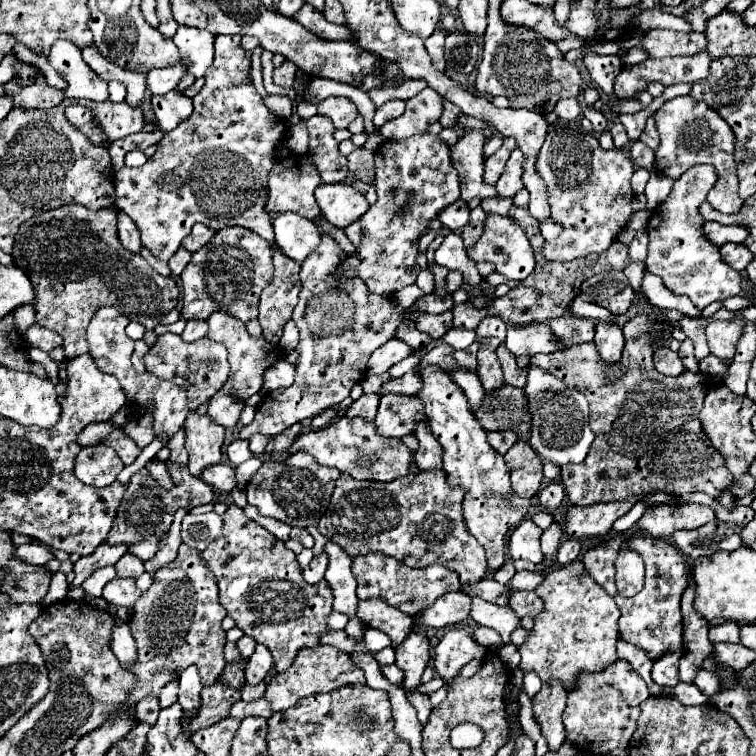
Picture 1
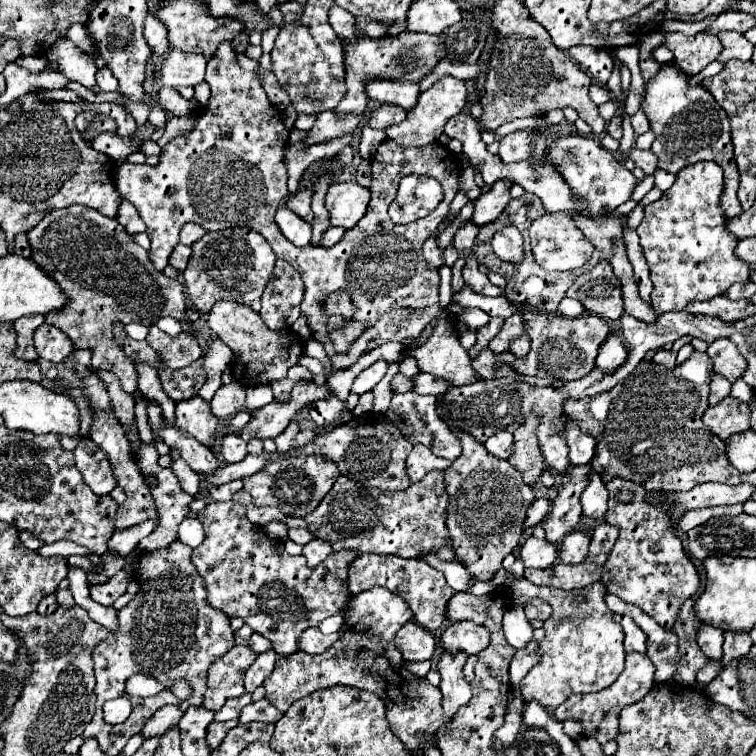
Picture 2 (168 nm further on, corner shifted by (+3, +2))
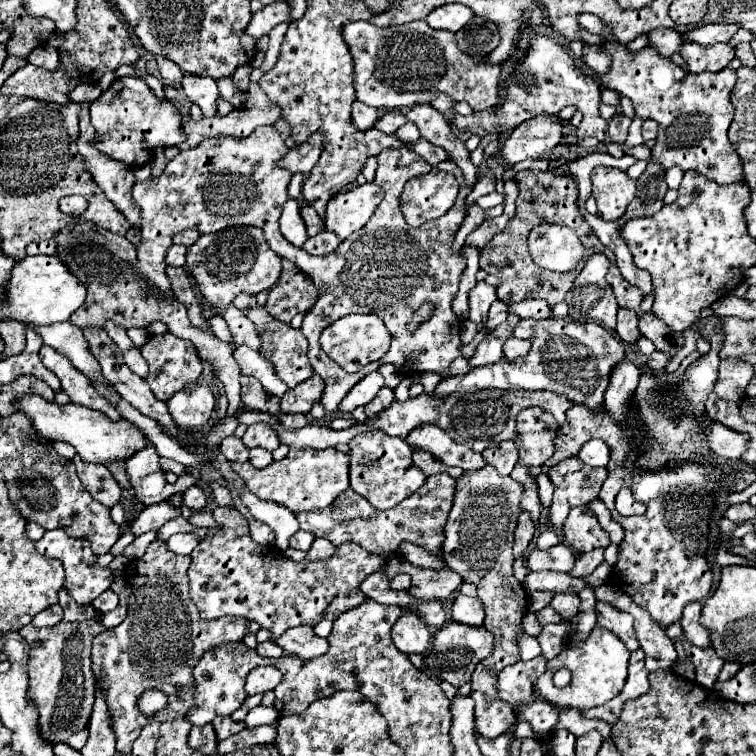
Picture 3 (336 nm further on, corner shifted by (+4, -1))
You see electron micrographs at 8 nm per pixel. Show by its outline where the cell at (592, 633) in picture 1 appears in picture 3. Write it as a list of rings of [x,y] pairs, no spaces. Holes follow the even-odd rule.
[[[597,624],[587,642],[583,642],[581,646],[575,646],[569,640],[567,646],[561,650],[561,654],[547,662],[545,674],[539,676],[539,680],[535,684],[537,694],[545,696],[545,700],[549,700],[551,704],[557,704],[561,708],[589,710],[595,706],[603,706],[605,702],[609,702],[613,696],[617,696],[623,690],[625,680],[627,680],[627,660],[629,660],[629,650],[625,648],[625,644],[621,640],[617,640],[617,636],[613,636],[609,630],[605,630]],[[561,666],[569,668],[573,674],[571,684],[565,688],[557,688],[553,684],[553,674]]]

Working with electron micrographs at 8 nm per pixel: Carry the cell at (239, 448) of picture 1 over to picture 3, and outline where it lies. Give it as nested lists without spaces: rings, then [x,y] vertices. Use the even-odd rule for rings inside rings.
[[[237,436],[225,438],[221,442],[221,452],[229,462],[247,462],[249,460],[249,448],[245,448],[245,444]]]

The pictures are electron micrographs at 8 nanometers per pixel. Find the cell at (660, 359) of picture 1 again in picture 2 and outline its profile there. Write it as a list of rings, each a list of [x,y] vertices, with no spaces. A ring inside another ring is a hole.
[[[658,349],[654,353],[652,361],[658,363],[658,365],[664,365],[664,367],[670,367],[672,369],[672,367],[676,367],[676,353],[674,351],[666,351],[666,349]]]

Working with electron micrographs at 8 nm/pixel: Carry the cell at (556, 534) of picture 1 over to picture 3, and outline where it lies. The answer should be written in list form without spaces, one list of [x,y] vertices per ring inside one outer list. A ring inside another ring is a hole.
[[[577,456],[565,458],[549,468],[549,480],[555,486],[553,504],[549,508],[551,524],[561,530],[573,506],[583,506],[599,498],[601,484],[607,478],[605,468],[589,468]]]

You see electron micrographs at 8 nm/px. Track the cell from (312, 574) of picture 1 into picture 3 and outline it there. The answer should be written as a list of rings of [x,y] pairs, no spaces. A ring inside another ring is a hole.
[[[315,538],[311,550],[307,552],[307,558],[311,558],[311,560],[323,560],[323,558],[333,556],[333,552],[335,552],[335,546],[327,538]]]

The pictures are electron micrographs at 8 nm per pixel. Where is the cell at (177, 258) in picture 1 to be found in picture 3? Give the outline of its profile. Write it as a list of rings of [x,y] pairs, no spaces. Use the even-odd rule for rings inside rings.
[[[171,246],[165,258],[167,266],[185,266],[185,254],[187,254],[185,246]]]

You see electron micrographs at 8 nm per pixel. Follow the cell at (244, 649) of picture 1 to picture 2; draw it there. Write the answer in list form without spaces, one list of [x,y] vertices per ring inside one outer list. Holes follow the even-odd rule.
[[[252,633],[252,635],[250,635],[248,645],[250,645],[250,649],[252,649],[254,653],[262,653],[262,651],[270,649],[270,643],[268,643],[262,635],[258,635],[258,633]]]

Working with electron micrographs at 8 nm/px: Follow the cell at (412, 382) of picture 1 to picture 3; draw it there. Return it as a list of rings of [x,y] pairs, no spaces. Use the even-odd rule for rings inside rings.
[[[559,318],[541,320],[541,322],[539,320],[519,320],[519,324],[513,330],[513,336],[523,338],[523,340],[531,340],[531,352],[529,352],[529,356],[525,356],[525,360],[509,362],[509,360],[501,358],[495,364],[473,368],[465,376],[453,376],[453,378],[441,380],[441,384],[435,390],[435,396],[449,396],[449,394],[455,394],[455,392],[469,394],[469,392],[479,392],[479,390],[487,390],[487,388],[551,390],[551,392],[557,392],[561,396],[569,398],[573,404],[587,406],[591,412],[595,412],[603,404],[603,394],[609,386],[611,370],[625,358],[625,346],[609,330],[605,330],[605,328],[601,328],[599,324],[593,324],[593,322],[587,322],[587,324],[567,322],[567,324],[563,324],[563,320],[559,320]]]

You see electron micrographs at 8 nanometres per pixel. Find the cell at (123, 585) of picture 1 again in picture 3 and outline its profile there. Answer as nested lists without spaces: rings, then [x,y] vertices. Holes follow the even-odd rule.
[[[105,590],[101,596],[97,596],[97,598],[93,600],[95,610],[99,610],[101,614],[105,614],[105,612],[109,612],[109,610],[115,610],[117,604],[119,604],[119,598],[117,598],[117,594],[115,594],[113,590]]]

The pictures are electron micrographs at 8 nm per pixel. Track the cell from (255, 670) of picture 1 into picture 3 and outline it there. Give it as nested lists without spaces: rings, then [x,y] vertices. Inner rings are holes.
[[[259,666],[259,668],[249,672],[247,684],[245,684],[245,692],[249,696],[263,694],[267,690],[273,690],[279,682],[281,682],[281,672],[277,668],[273,668],[273,666]]]

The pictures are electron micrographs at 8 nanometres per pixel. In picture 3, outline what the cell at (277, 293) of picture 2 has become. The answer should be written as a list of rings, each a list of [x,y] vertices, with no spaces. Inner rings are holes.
[[[283,260],[283,272],[279,282],[271,288],[265,310],[277,320],[291,322],[291,318],[303,310],[309,310],[319,296],[319,288],[313,280],[301,272],[293,262]]]

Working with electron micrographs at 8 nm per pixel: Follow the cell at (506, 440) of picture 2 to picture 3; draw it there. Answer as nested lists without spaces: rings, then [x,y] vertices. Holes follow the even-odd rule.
[[[513,440],[493,444],[493,446],[485,448],[483,458],[485,458],[485,460],[487,460],[487,464],[489,464],[489,466],[493,466],[501,476],[509,476],[509,474],[511,474],[511,470],[515,468],[517,460],[519,460],[517,444],[515,444]]]

